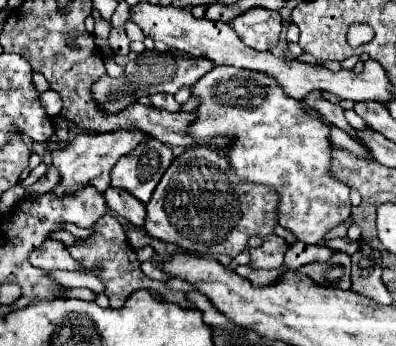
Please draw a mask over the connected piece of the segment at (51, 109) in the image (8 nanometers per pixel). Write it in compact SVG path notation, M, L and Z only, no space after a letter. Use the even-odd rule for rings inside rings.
M48 89L44 93L40 93L40 103L44 107L44 111L50 115L50 117L56 117L62 109L62 101L60 101L60 95L54 91L54 89Z

